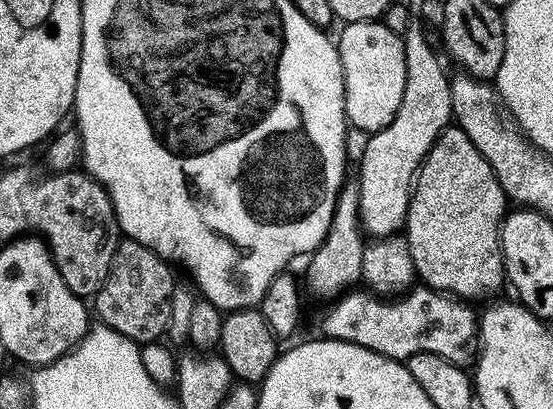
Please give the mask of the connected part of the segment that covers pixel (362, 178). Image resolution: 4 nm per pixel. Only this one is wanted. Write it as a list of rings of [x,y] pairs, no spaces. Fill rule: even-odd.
[[[410,27],[402,35],[405,46],[405,86],[402,102],[390,125],[373,133],[362,152],[362,163],[358,166],[358,218],[362,222],[363,231],[371,239],[386,238],[390,234],[399,233],[406,225],[406,213],[410,207],[410,196],[418,177],[418,170],[431,150],[432,144],[452,120],[450,78],[432,50],[425,36],[420,34],[414,38],[415,29]]]

